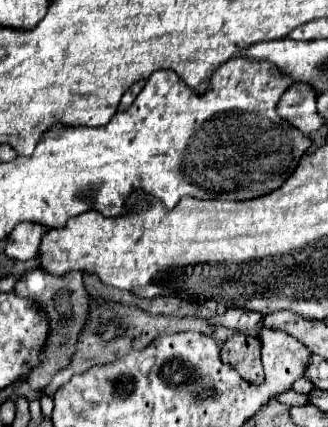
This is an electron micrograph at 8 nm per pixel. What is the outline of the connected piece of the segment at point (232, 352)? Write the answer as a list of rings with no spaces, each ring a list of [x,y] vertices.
[[[234,334],[224,342],[220,358],[224,364],[232,366],[246,382],[258,384],[264,382],[262,374],[262,342],[258,336]]]

